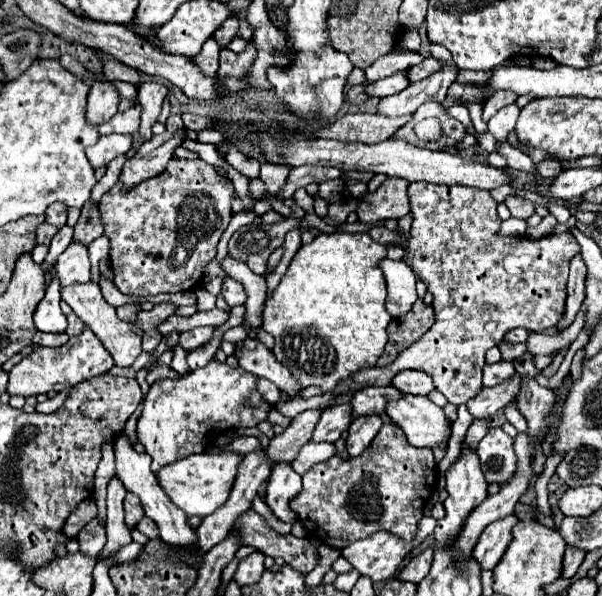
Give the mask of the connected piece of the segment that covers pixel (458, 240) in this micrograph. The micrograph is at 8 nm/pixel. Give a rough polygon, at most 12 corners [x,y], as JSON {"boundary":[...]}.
{"boundary":[[411,183],[403,261],[433,327],[335,393],[481,389],[509,329],[557,327],[571,233],[503,237],[491,191]]}

